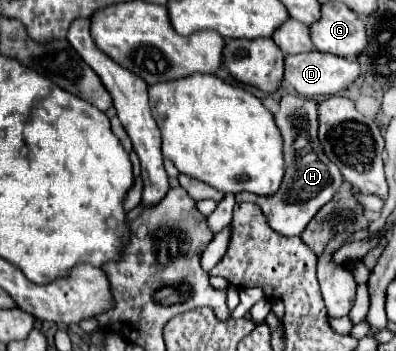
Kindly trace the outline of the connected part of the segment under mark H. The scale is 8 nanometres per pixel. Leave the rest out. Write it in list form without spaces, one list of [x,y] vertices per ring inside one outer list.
[[[286,94],[280,100],[280,110],[278,114],[274,114],[274,120],[284,138],[284,158],[286,158],[284,184],[280,186],[280,192],[276,192],[276,196],[270,196],[270,198],[262,198],[262,196],[250,198],[248,196],[248,200],[262,208],[272,230],[276,230],[282,236],[300,236],[302,230],[312,220],[312,216],[326,202],[332,200],[332,196],[342,184],[342,176],[336,164],[332,164],[320,148],[314,100]]]

